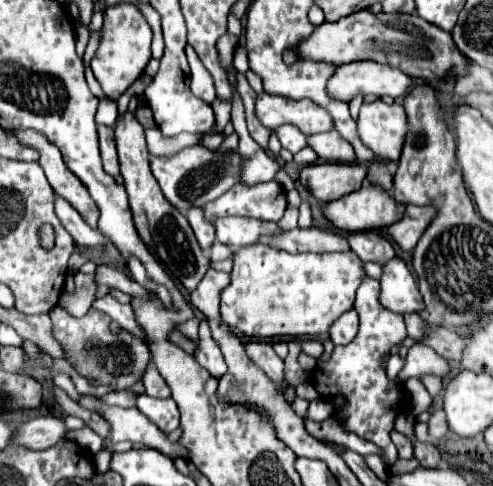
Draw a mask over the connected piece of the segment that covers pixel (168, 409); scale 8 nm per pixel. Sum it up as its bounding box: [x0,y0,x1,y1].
[136,395,180,433]

